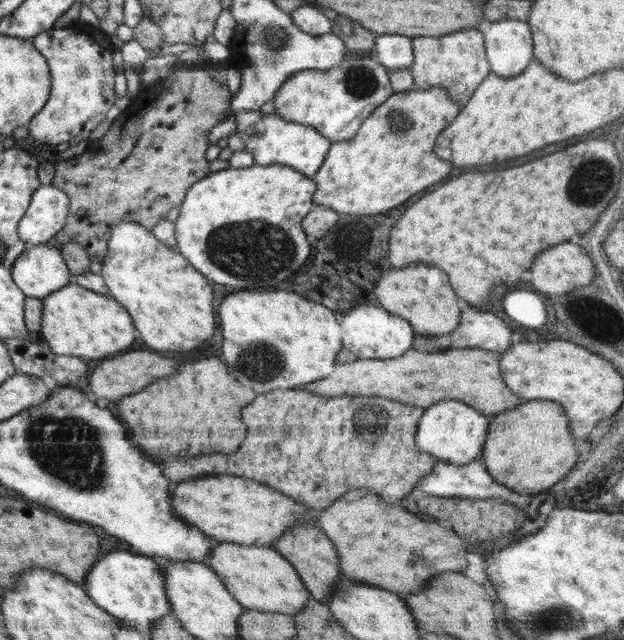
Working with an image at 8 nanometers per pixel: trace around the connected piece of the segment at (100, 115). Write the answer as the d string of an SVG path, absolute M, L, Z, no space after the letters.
M87 26L83 28L79 28L78 31L73 27L70 28L60 28L60 29L49 29L48 31L44 31L42 34L35 36L33 39L34 48L46 58L47 64L49 65L49 72L51 75L51 90L48 101L44 104L44 108L30 120L29 124L29 134L32 135L34 139L41 141L42 143L58 145L59 143L64 143L64 141L70 141L74 136L80 134L86 134L87 130L98 126L98 124L102 123L106 120L107 112L110 108L113 107L113 103L115 100L115 72L114 68L112 67L112 54L114 51L114 46L106 41L106 36L103 36L99 33L98 29L94 26Z

